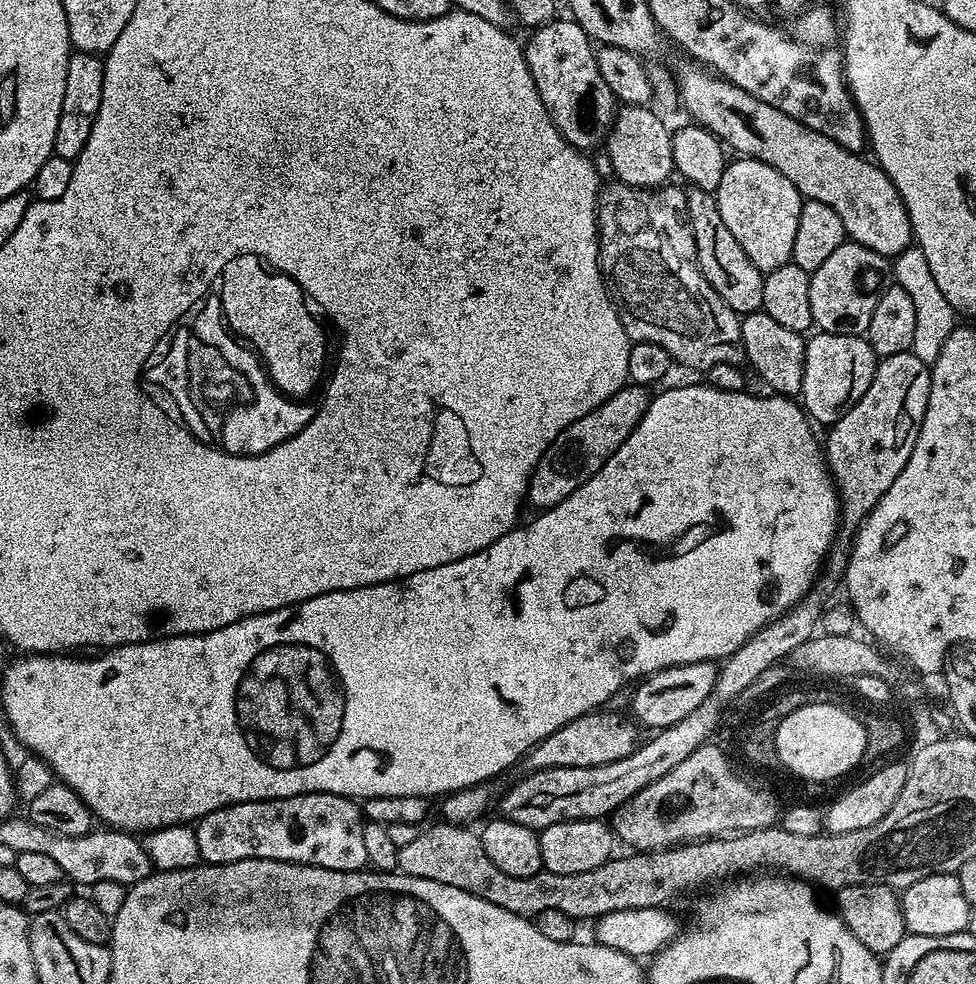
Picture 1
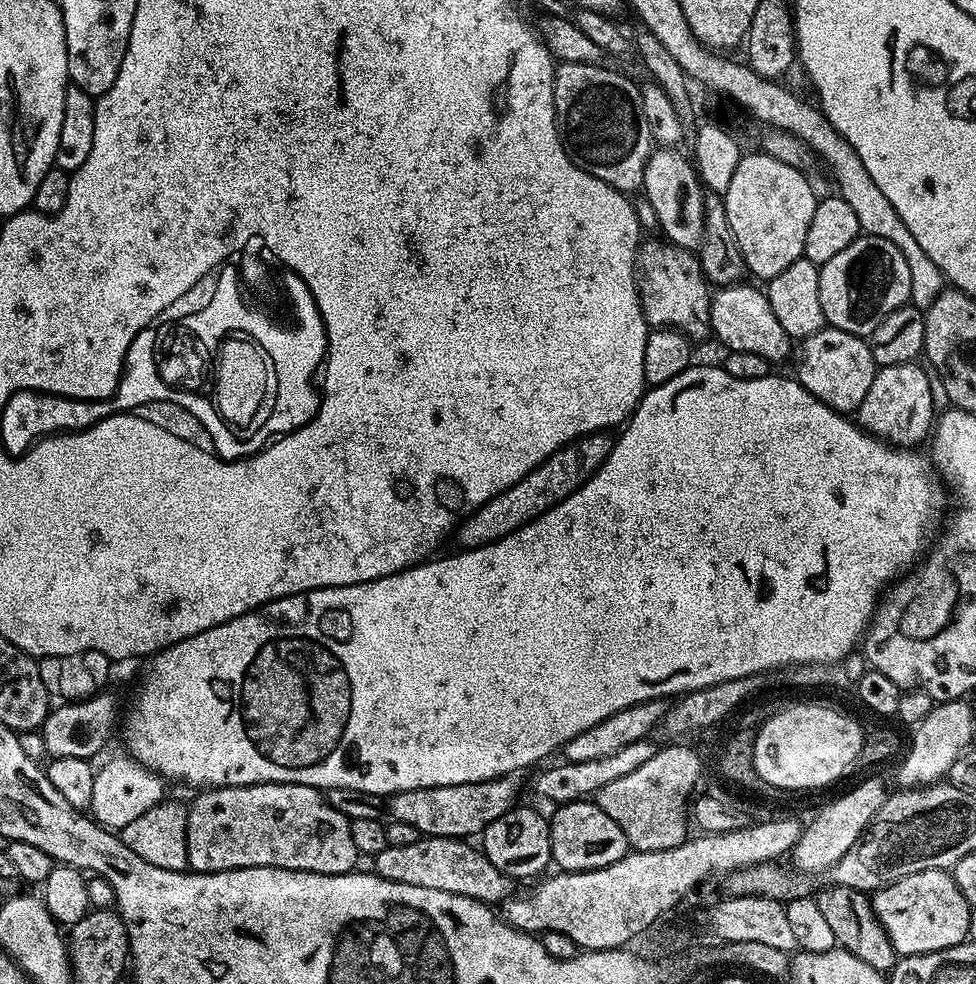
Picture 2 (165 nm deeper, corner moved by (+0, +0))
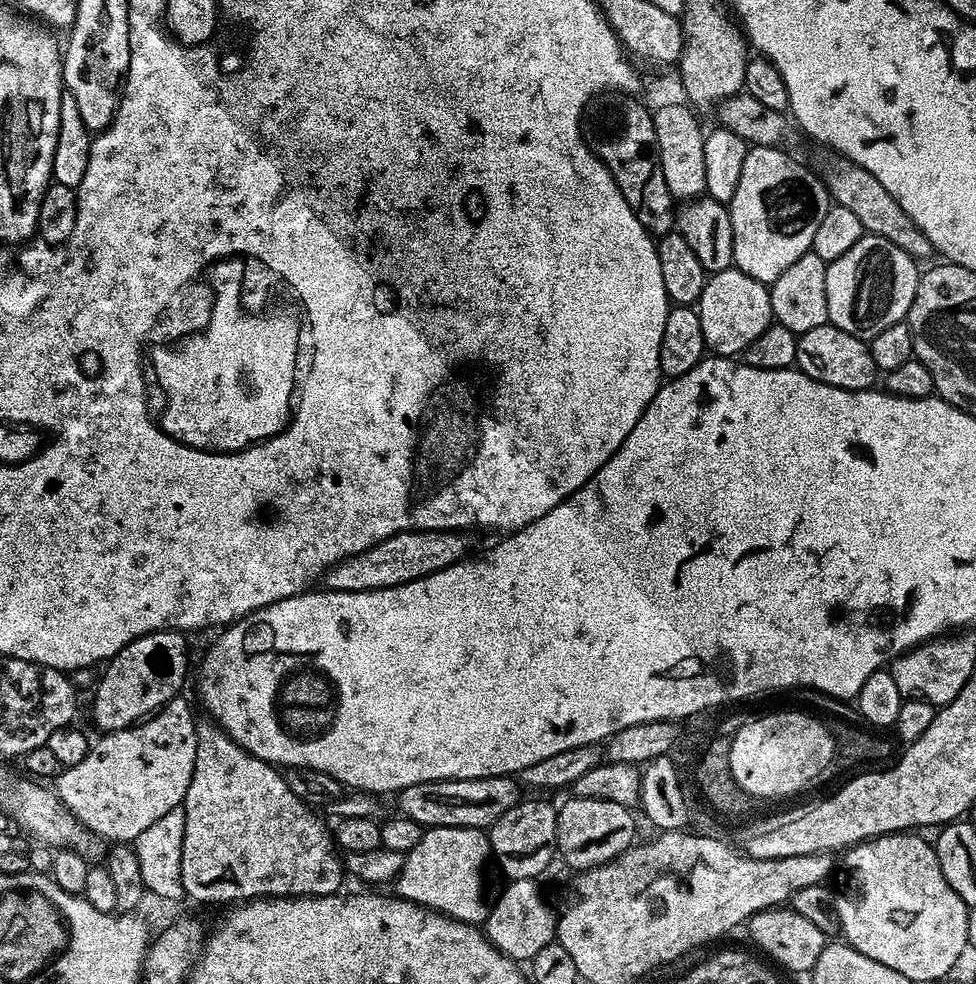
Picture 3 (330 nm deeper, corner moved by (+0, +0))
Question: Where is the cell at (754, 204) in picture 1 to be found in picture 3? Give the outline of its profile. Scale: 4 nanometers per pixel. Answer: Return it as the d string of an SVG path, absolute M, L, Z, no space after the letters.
M749 147L730 205L734 226L732 262L750 278L771 286L793 262L810 251L814 234L826 218L830 197L824 181L804 164L784 153L783 147Z

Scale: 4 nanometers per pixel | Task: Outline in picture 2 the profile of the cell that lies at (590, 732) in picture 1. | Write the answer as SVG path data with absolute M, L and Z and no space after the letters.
M512 772L509 776L499 776L486 782L470 782L458 786L434 786L418 790L393 792L386 800L386 812L392 820L407 822L418 830L421 836L438 838L476 838L484 833L486 826L510 809L517 807L520 796L521 773Z

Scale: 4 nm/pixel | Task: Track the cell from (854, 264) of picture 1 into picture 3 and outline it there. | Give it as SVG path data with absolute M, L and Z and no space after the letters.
M865 234L842 258L831 261L826 270L826 306L828 319L834 326L846 330L846 334L854 334L859 340L871 342L882 330L901 323L907 317L910 306L914 302L916 287L921 273L916 272L917 261L905 254L894 242L886 242L886 238Z

